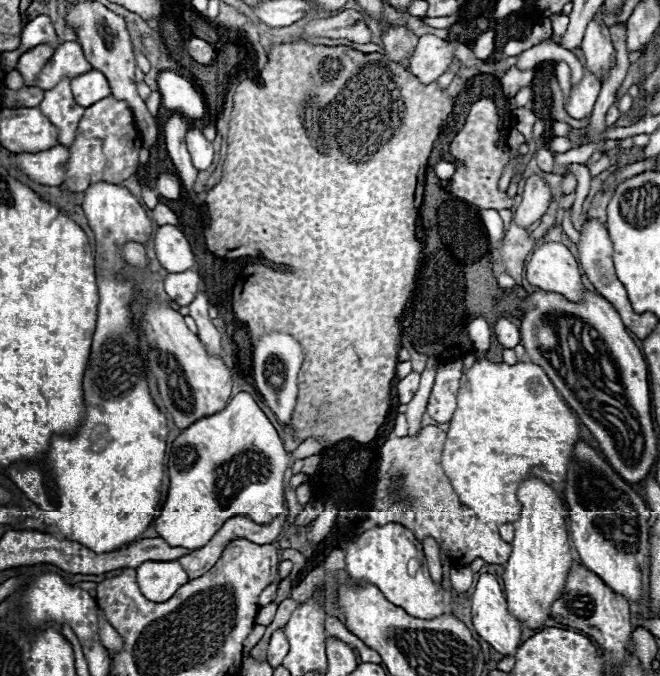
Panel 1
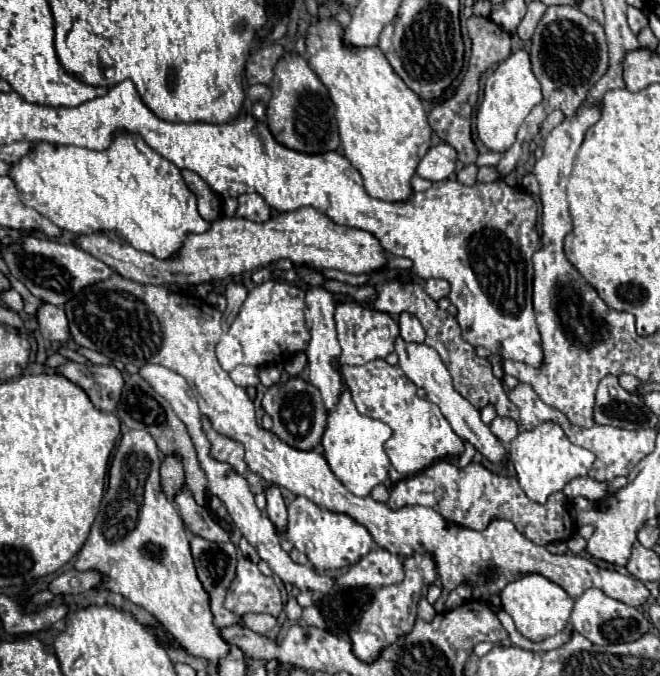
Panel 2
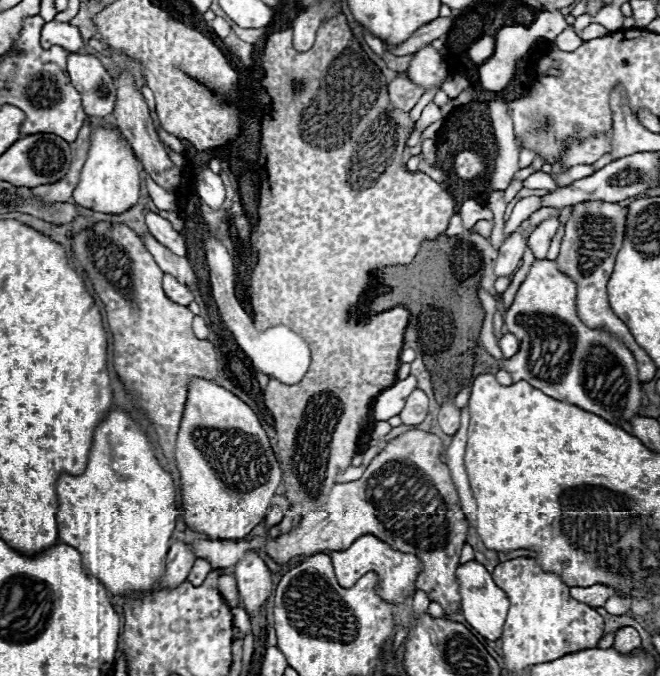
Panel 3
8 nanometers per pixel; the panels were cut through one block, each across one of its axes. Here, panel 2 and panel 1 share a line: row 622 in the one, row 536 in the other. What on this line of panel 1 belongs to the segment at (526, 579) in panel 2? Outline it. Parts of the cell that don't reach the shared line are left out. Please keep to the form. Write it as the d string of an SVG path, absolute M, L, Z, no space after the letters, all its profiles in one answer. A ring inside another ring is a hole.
M528 478L518 490L522 502L520 518L514 522L516 534L512 540L512 554L506 562L504 594L508 598L508 610L526 628L536 630L550 618L552 602L566 592L566 578L572 566L570 540L566 532L564 508L556 492L538 478Z

